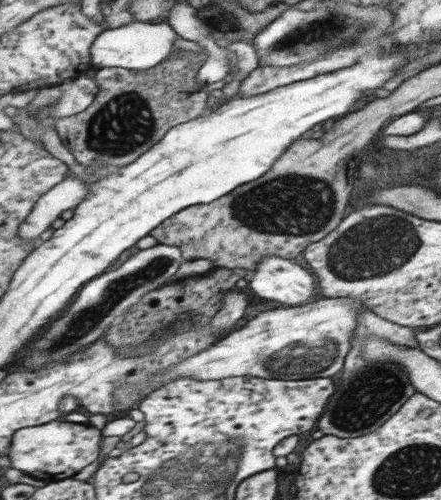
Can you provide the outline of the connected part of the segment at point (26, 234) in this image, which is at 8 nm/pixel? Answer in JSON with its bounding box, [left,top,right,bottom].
[19,175,88,244]

